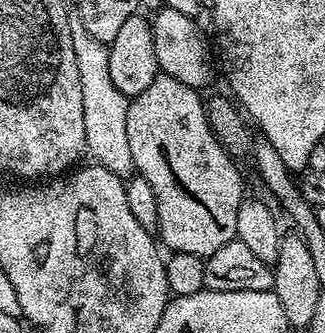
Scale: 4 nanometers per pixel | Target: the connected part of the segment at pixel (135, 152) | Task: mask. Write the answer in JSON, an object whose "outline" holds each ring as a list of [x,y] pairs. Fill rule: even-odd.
{"outline":[[[159,74],[145,93],[134,96],[128,102],[125,133],[131,166],[141,177],[145,177],[145,181],[149,181],[153,197],[157,197],[157,239],[168,252],[206,257],[217,253],[221,245],[235,238],[237,211],[245,198],[243,175],[239,172],[240,164],[217,141],[207,120],[204,96],[198,90],[183,85],[171,76]]]}

